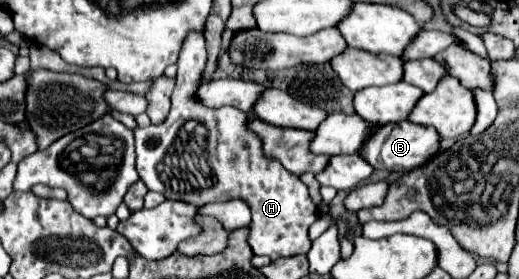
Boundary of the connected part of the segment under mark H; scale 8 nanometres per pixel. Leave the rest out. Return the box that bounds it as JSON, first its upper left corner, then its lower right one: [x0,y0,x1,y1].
[135,32,319,260]

